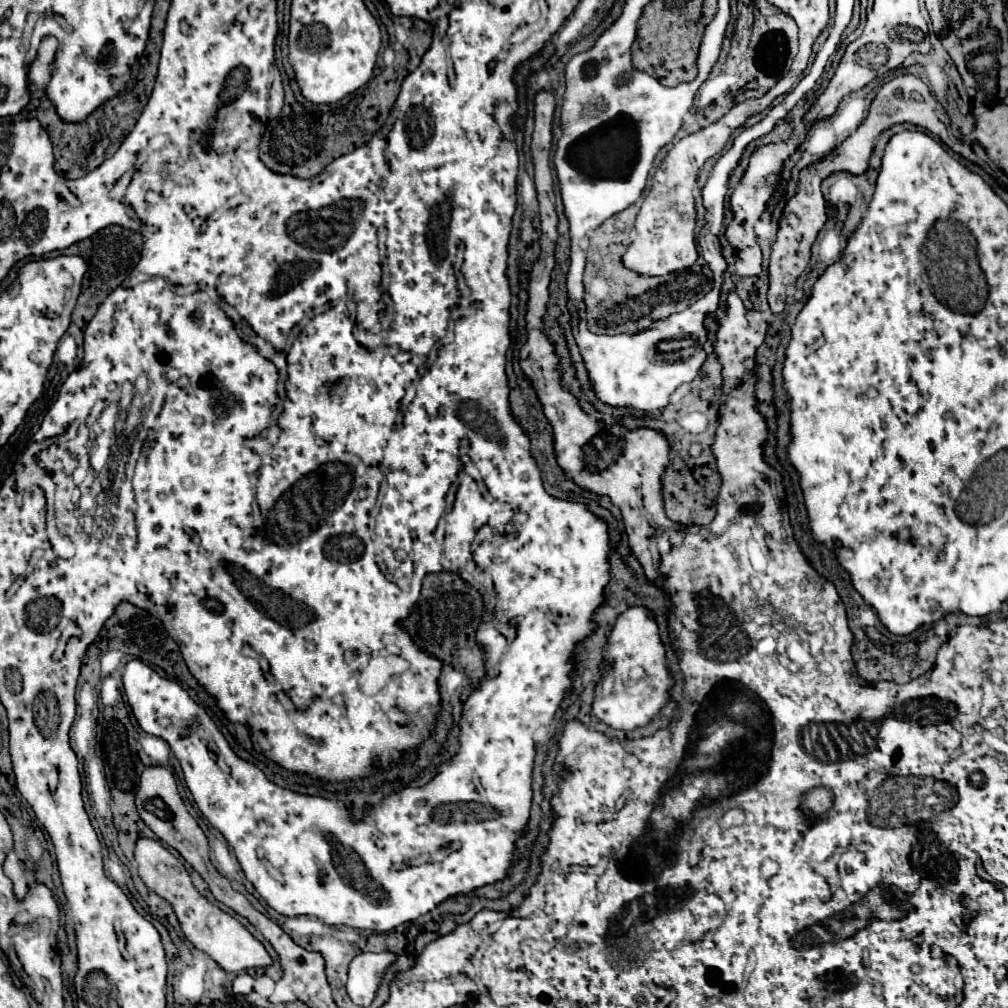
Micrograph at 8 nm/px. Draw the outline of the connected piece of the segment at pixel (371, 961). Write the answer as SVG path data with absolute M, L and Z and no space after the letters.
M381 951L381 953L359 953L349 965L349 981L347 993L355 1005L369 1007L373 997L377 995L381 977L385 975L387 967L397 961L397 953Z

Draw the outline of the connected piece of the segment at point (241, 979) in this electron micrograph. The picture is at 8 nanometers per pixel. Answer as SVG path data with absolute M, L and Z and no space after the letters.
M241 973L235 977L233 981L233 993L235 995L249 995L253 989L253 977L249 977L249 974Z

